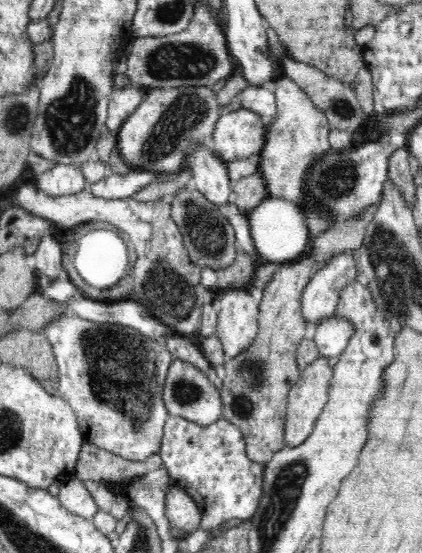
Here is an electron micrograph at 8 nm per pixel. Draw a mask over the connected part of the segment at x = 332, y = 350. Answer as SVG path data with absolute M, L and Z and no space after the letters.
M327 317L316 324L314 343L321 357L331 358L341 354L353 336L353 325L345 317Z

